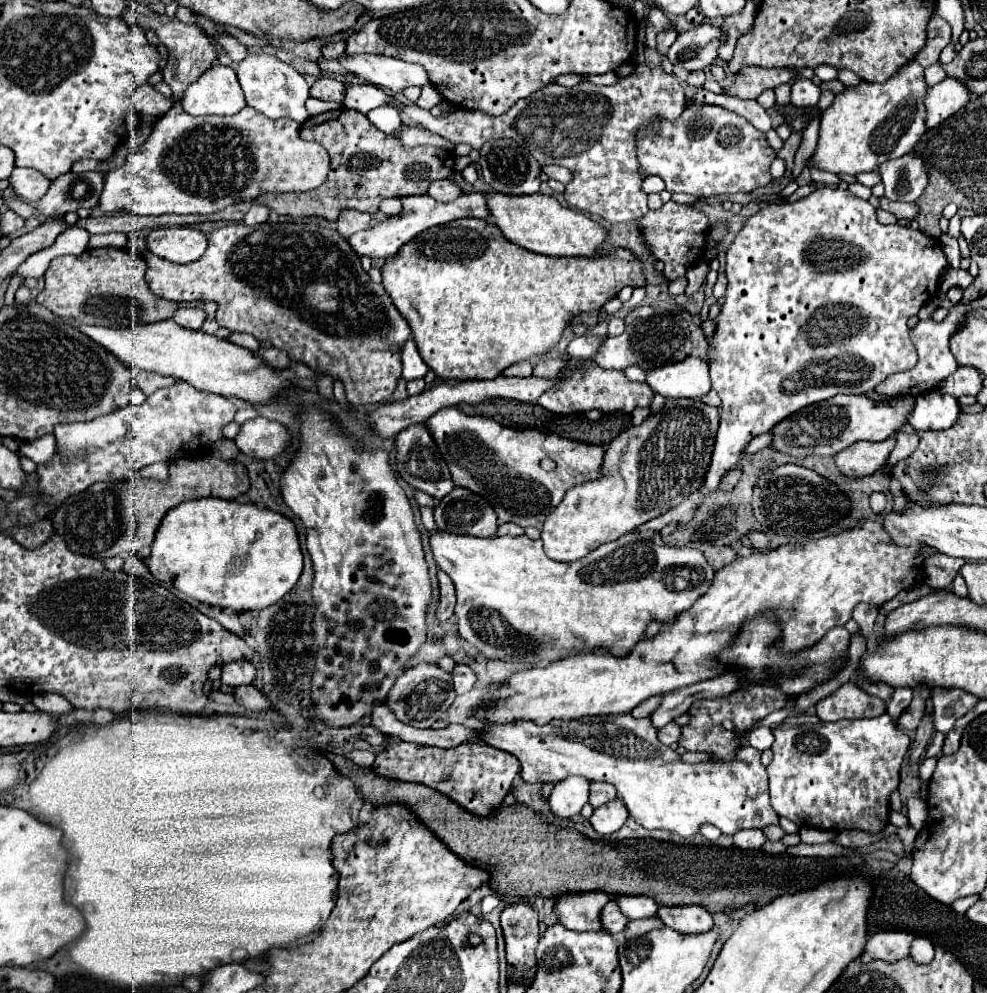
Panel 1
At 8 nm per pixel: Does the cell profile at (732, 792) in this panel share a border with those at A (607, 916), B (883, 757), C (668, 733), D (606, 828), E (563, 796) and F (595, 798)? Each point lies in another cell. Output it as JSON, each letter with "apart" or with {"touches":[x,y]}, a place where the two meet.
{"A":"apart","B":{"touches":[769,793]},"C":{"touches":[661,742]},"D":{"touches":[625,805]},"E":{"touches":[574,775]},"F":{"touches":[608,782]}}

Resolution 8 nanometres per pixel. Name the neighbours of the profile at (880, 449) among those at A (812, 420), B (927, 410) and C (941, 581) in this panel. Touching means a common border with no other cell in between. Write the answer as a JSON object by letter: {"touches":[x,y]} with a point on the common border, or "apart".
{"A":{"touches":[864,440]},"B":"apart","C":"apart"}

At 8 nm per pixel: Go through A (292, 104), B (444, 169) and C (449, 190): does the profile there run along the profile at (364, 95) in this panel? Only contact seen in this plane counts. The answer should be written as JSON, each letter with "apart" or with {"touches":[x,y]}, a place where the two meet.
{"A":"apart","B":{"touches":[355,110]},"C":"apart"}

